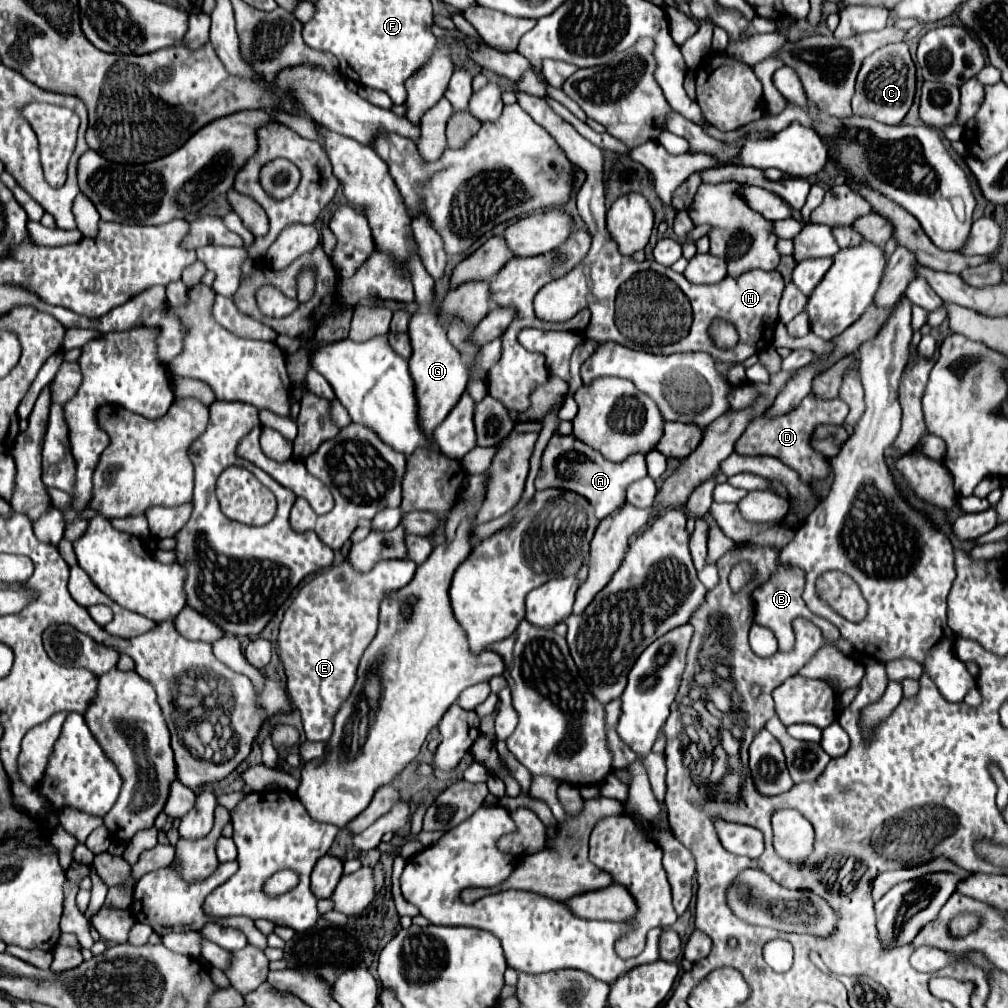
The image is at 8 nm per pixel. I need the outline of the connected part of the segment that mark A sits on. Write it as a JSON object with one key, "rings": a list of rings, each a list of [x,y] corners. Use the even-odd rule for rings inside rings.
{"rings":[[[552,435],[544,449],[544,467],[540,467],[540,473],[536,477],[536,489],[570,489],[586,497],[596,507],[596,517],[604,519],[606,515],[612,515],[618,511],[626,501],[626,489],[632,481],[638,481],[648,475],[646,471],[646,455],[634,453],[634,457],[626,457],[622,463],[612,463],[604,459],[598,451],[582,443],[580,439],[572,435]]]}

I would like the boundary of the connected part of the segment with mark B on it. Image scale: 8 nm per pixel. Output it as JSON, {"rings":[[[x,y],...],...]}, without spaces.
{"rings":[[[776,563],[776,571],[770,575],[768,583],[756,587],[752,591],[752,601],[754,601],[754,623],[762,625],[762,627],[770,627],[770,631],[776,635],[778,639],[778,647],[780,651],[790,651],[794,649],[794,631],[792,631],[792,621],[796,617],[804,617],[808,621],[812,621],[816,627],[820,627],[822,637],[826,641],[838,641],[840,639],[840,631],[828,623],[822,617],[816,617],[806,603],[802,601],[802,589],[804,589],[804,573],[798,567],[786,567],[782,563]]]}

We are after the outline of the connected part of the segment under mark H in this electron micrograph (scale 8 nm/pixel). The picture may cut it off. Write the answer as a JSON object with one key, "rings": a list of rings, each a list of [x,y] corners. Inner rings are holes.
{"rings":[[[516,91],[518,105],[542,125],[562,147],[566,157],[586,173],[586,183],[578,191],[578,211],[592,235],[592,247],[586,259],[564,277],[544,285],[534,297],[536,315],[542,321],[564,321],[572,319],[584,307],[590,307],[592,321],[586,329],[586,337],[596,343],[616,341],[630,349],[644,349],[658,355],[672,355],[682,351],[704,351],[716,361],[740,363],[750,355],[768,349],[774,339],[778,325],[778,301],[784,289],[784,279],[778,271],[748,271],[736,279],[726,277],[714,285],[694,285],[686,281],[686,297],[682,289],[682,275],[670,267],[658,265],[656,261],[634,263],[632,257],[618,253],[614,241],[606,231],[606,207],[604,207],[604,153],[600,147],[584,139],[570,123],[558,117],[552,107],[538,97]],[[666,289],[666,291],[664,291]],[[662,301],[662,303],[660,303]],[[590,303],[590,305],[588,305]],[[722,317],[736,325],[740,341],[734,349],[718,349],[708,337],[712,319]]]}

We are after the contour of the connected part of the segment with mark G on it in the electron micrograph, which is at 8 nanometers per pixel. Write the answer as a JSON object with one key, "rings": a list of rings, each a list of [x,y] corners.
{"rings":[[[420,257],[410,261],[410,281],[414,285],[418,313],[412,315],[408,335],[412,341],[412,357],[410,357],[410,377],[414,381],[414,393],[418,393],[418,417],[422,417],[422,429],[432,433],[450,409],[458,403],[462,391],[468,383],[468,369],[466,363],[460,363],[458,349],[446,339],[446,329],[438,319],[436,309],[432,309],[432,277],[426,273]]]}

